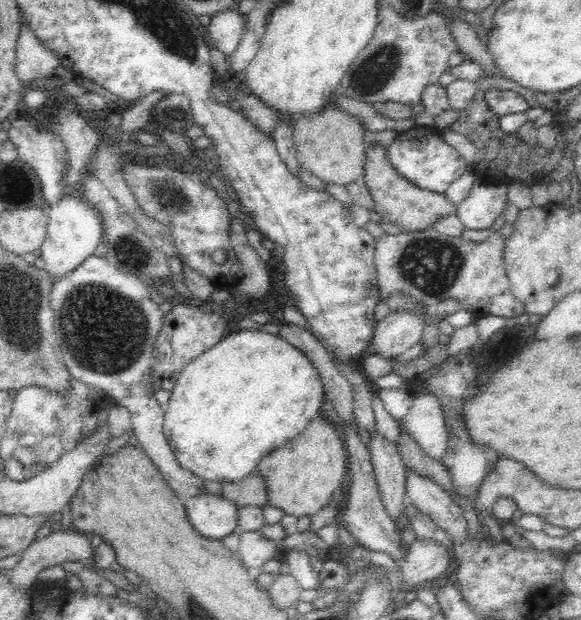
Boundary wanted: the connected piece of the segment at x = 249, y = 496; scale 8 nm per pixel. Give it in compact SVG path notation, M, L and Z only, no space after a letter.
M257 472L239 480L239 482L227 482L221 486L223 487L222 496L238 507L259 506L263 508L267 505L264 479Z

